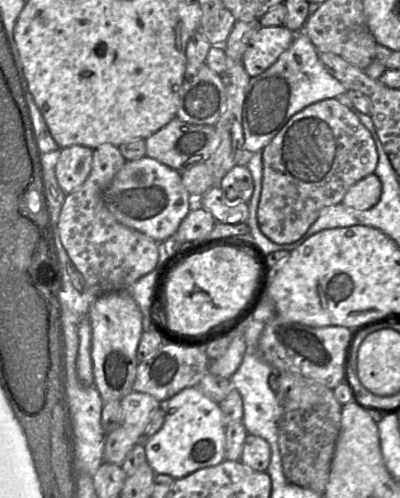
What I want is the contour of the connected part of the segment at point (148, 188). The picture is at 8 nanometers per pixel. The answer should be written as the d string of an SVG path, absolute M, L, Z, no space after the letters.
M148 156L126 161L104 192L104 202L119 223L158 242L171 237L192 208L202 207L184 187L181 172Z

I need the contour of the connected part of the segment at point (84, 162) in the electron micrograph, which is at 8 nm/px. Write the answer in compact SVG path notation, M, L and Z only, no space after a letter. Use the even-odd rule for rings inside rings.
M82 145L60 149L55 175L61 189L69 194L87 179L92 167L93 150Z

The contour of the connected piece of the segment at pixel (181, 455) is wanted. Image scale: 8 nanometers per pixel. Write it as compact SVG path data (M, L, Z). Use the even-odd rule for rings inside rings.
M196 386L186 387L180 390L175 395L173 395L166 402L161 402L161 403L162 403L161 409L163 409L165 412L163 425L150 438L144 438L144 449L145 449L146 461L148 462L148 464L151 466L151 468L154 470L156 474L167 474L167 475L172 476L174 479L179 479L184 476L187 476L188 474L198 469L219 464L220 462L226 459L225 458L225 426L222 421L222 412L219 407L219 403L216 403L215 401L211 400L202 391L200 391L198 387Z

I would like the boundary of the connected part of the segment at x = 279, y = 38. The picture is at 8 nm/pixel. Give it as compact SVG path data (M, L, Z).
M284 25L261 27L252 35L243 55L242 63L250 78L255 77L271 65L289 48L295 33Z

